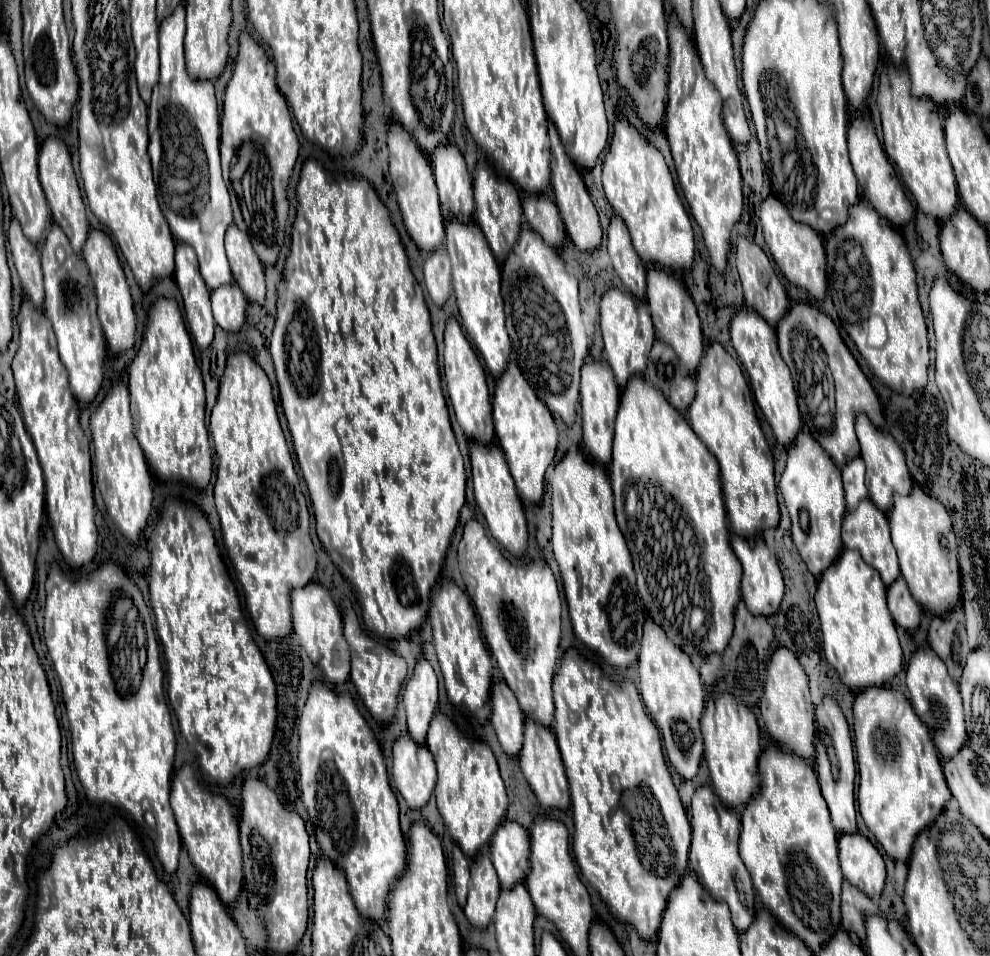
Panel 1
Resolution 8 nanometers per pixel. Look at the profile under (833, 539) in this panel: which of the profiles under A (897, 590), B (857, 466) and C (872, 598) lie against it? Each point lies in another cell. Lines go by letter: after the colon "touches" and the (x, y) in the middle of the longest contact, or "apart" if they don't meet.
A: apart
B: touches (843, 488)
C: touches (831, 563)

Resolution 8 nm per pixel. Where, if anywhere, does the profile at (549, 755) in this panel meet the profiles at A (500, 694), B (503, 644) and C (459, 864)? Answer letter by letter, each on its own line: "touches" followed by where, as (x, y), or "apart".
A: touches (523, 736)
B: touches (538, 722)
C: apart

